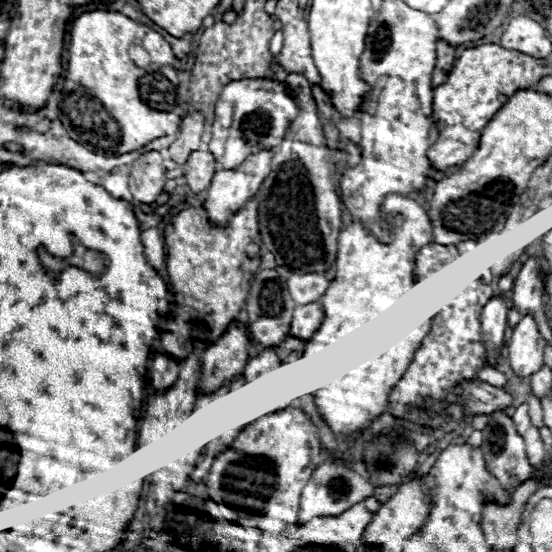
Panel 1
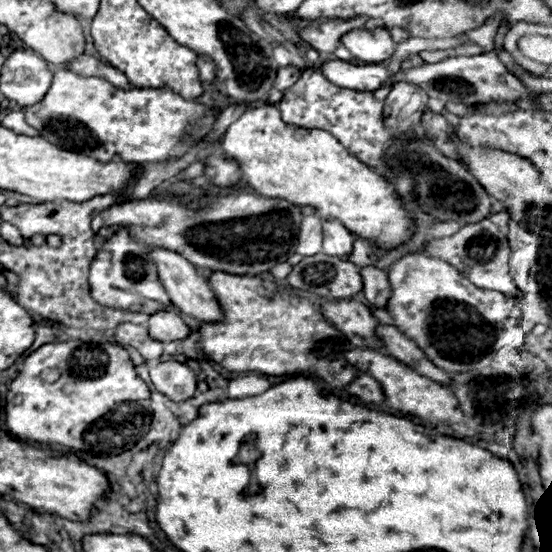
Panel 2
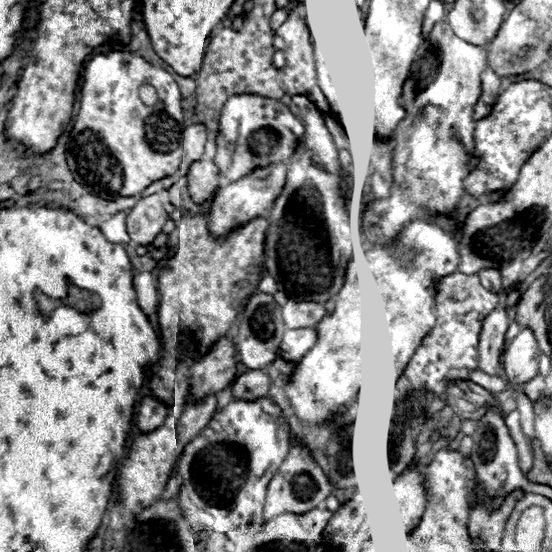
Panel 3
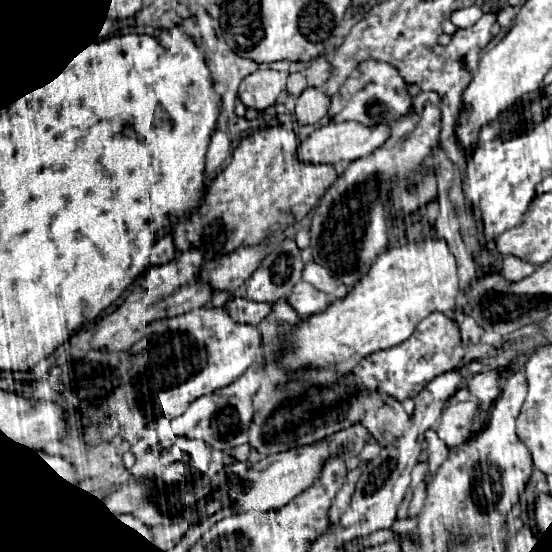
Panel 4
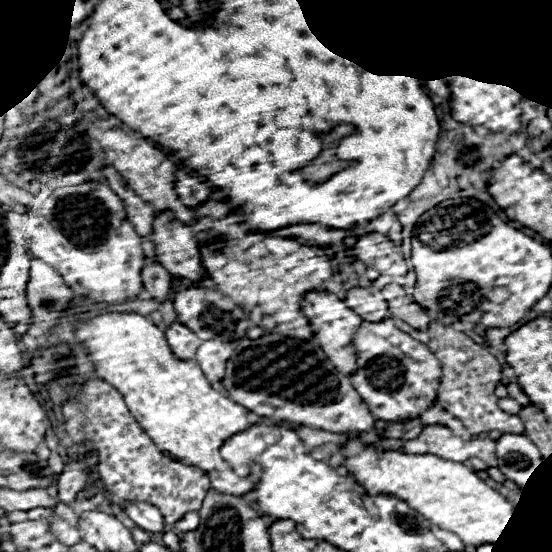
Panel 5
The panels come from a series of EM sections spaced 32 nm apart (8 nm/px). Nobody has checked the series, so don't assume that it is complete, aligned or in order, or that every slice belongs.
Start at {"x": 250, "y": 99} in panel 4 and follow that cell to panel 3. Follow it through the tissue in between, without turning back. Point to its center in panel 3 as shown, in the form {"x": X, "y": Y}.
{"x": 145, "y": 222}

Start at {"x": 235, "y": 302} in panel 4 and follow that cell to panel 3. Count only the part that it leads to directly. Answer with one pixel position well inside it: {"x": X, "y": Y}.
{"x": 254, "y": 384}

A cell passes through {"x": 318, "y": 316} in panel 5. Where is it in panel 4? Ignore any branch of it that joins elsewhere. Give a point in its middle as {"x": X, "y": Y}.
{"x": 347, "y": 142}

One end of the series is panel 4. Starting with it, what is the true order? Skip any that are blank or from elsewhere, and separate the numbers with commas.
4, 2, 3, 1, 5

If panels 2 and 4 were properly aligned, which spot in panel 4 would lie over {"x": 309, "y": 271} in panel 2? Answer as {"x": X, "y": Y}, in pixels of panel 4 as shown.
{"x": 288, "y": 260}

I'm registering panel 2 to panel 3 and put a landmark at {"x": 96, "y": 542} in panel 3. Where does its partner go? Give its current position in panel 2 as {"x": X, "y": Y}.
{"x": 493, "y": 452}

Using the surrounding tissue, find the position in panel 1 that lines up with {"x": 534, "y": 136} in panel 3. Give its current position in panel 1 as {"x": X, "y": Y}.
{"x": 494, "y": 102}

